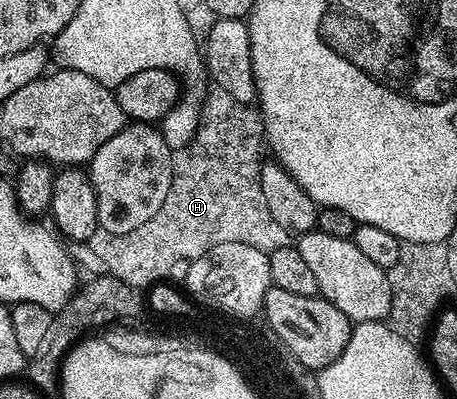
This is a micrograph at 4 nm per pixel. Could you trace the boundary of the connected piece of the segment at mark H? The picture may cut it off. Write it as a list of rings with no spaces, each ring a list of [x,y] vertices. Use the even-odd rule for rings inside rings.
[[[210,86],[202,97],[202,117],[193,142],[174,161],[174,177],[171,190],[156,214],[142,226],[119,236],[107,235],[99,230],[88,241],[90,252],[103,264],[105,271],[120,282],[139,290],[165,281],[174,264],[200,258],[212,246],[220,242],[244,242],[254,244],[256,250],[269,254],[291,243],[292,236],[272,218],[268,203],[264,202],[261,189],[261,168],[264,163],[264,133],[262,118],[257,107],[240,102],[225,90]]]

